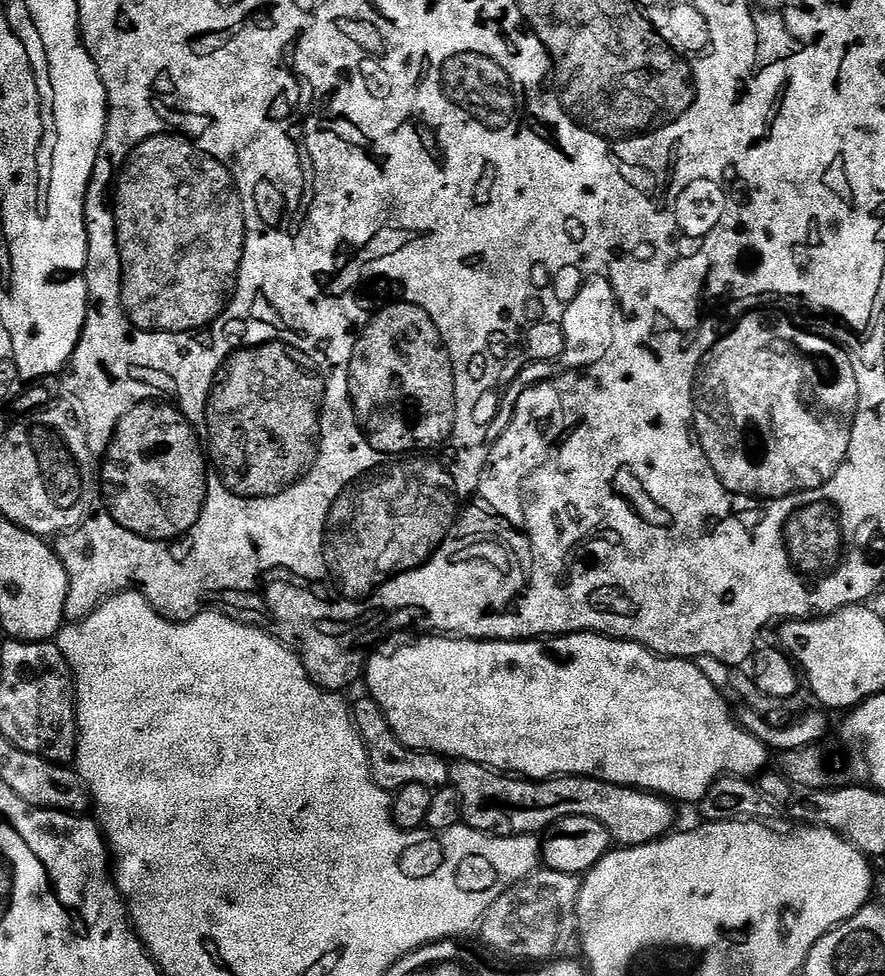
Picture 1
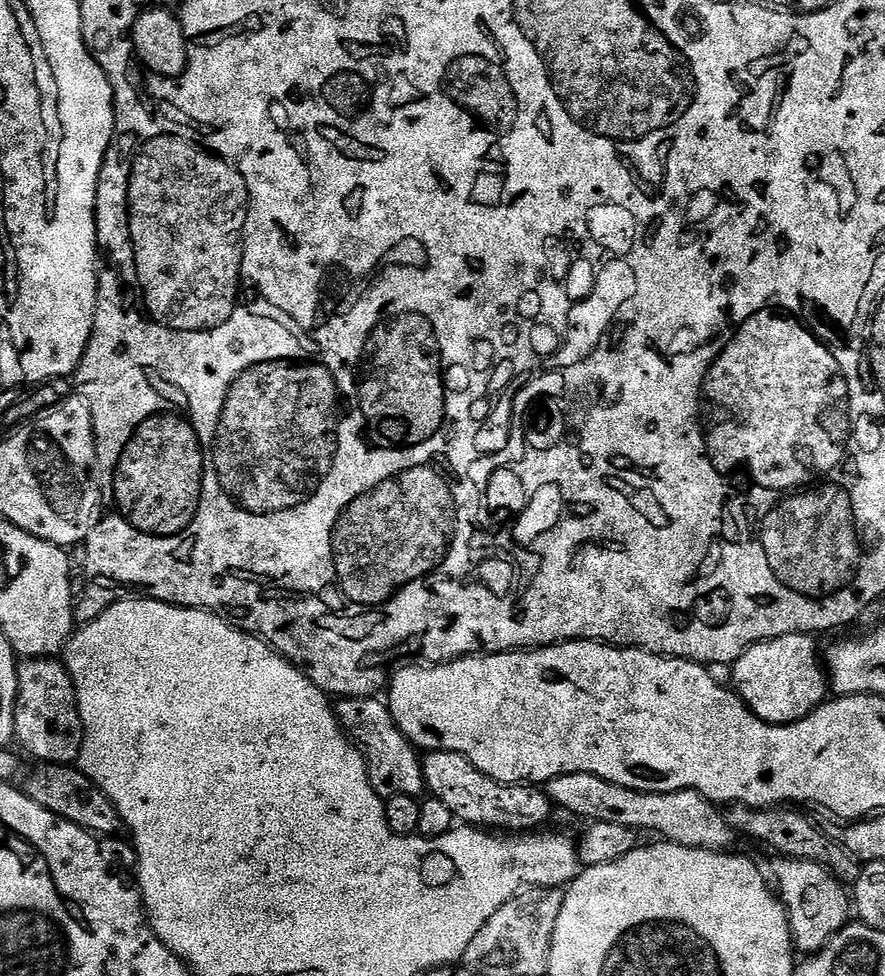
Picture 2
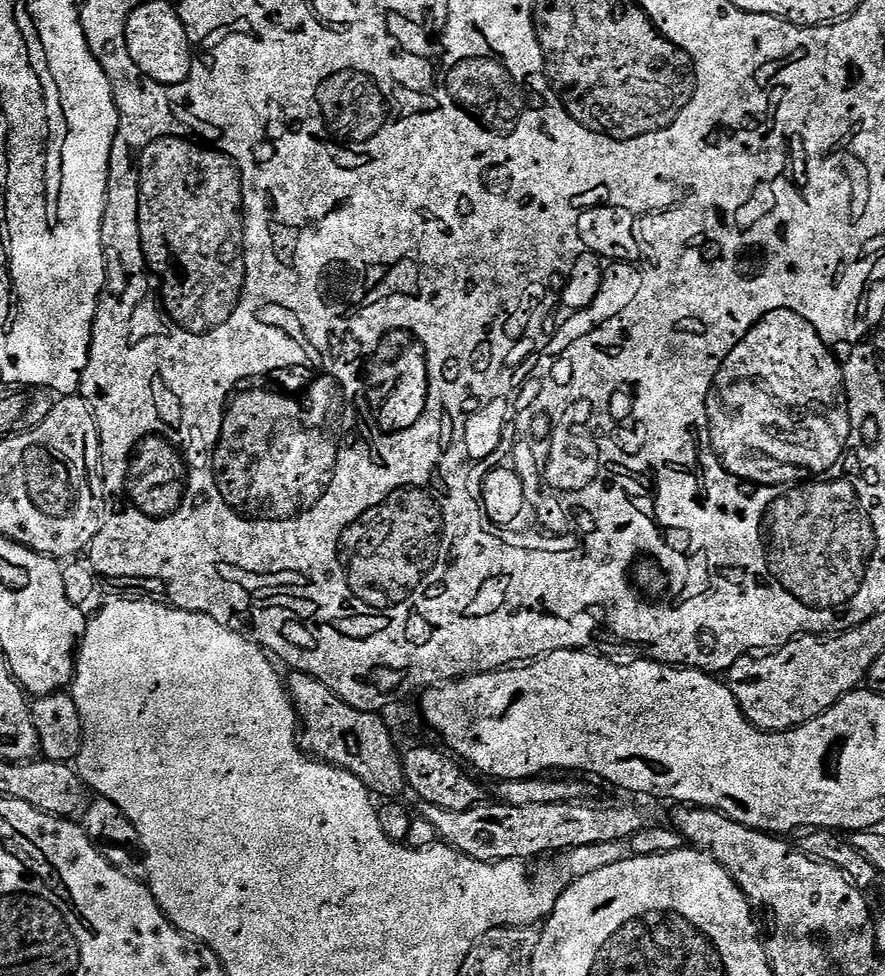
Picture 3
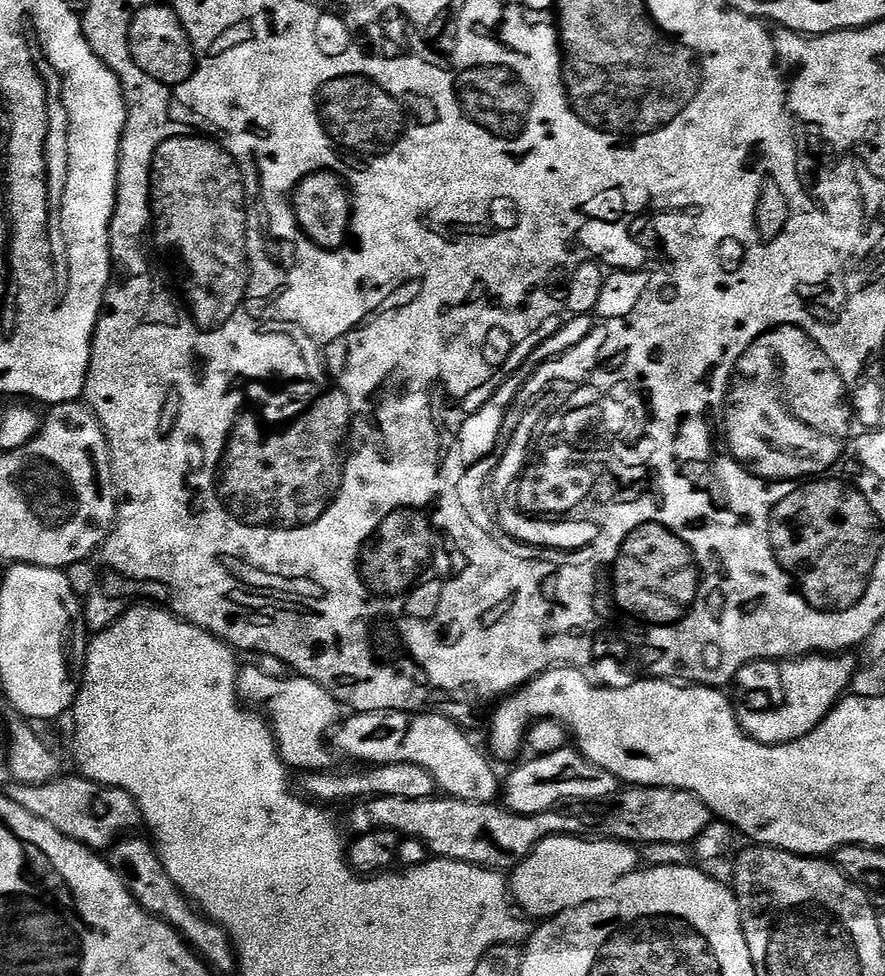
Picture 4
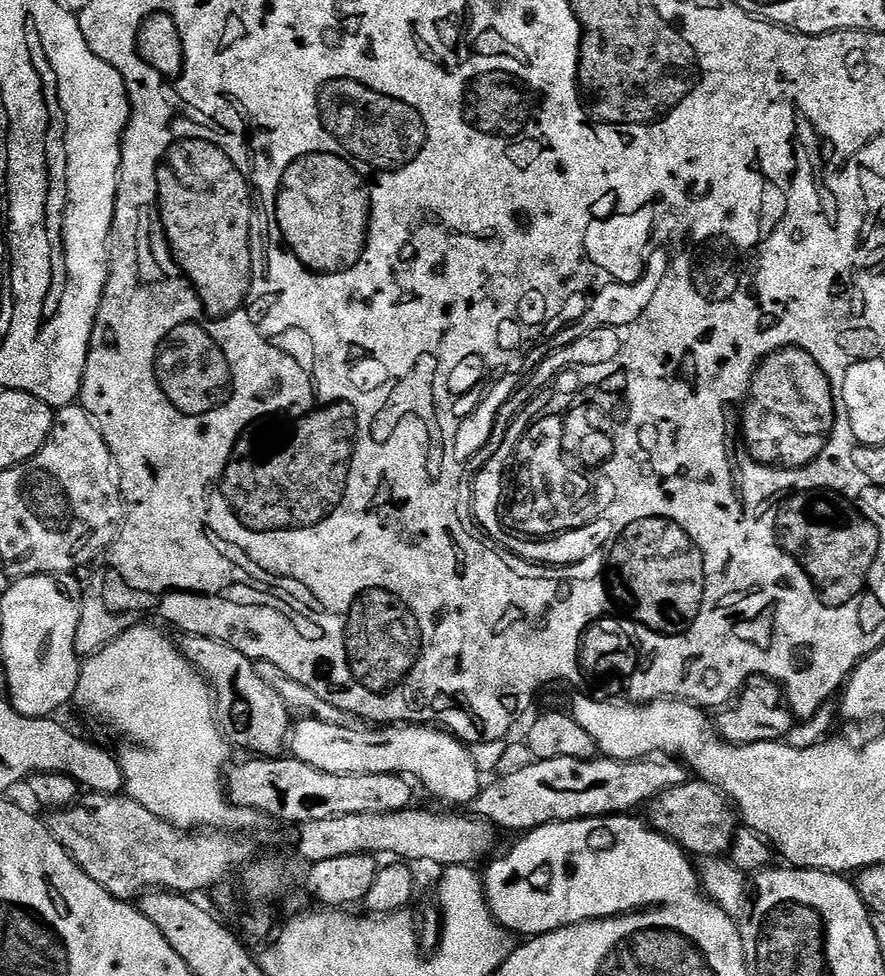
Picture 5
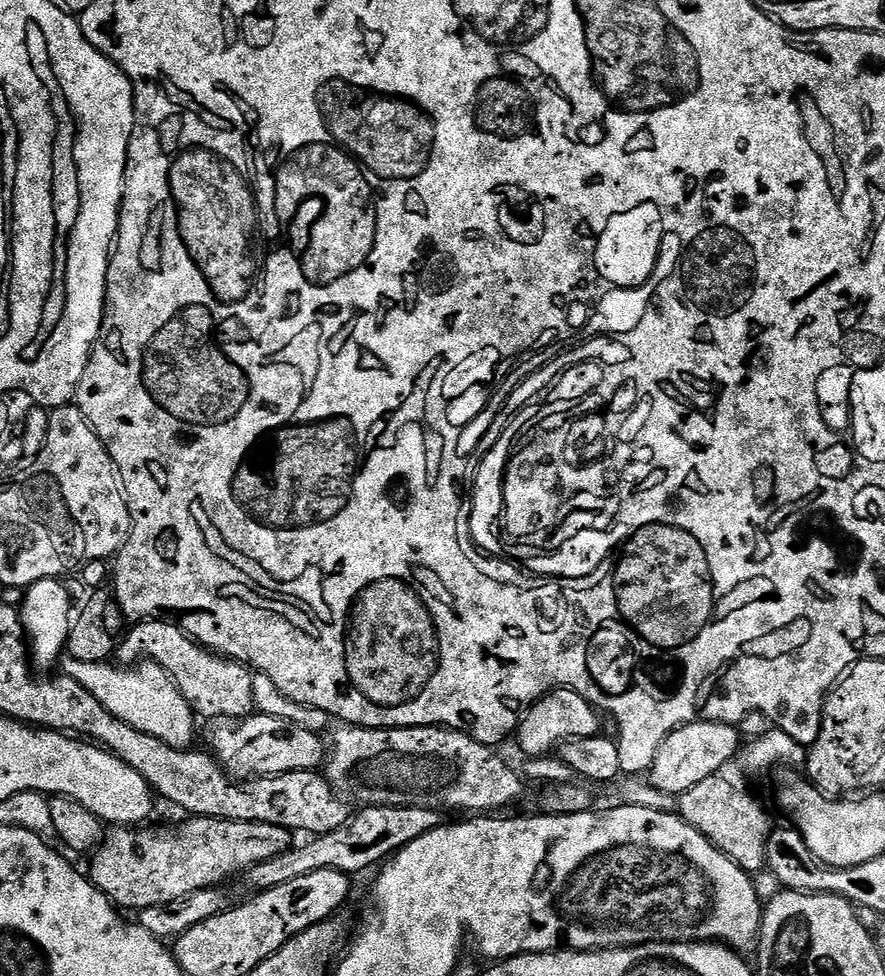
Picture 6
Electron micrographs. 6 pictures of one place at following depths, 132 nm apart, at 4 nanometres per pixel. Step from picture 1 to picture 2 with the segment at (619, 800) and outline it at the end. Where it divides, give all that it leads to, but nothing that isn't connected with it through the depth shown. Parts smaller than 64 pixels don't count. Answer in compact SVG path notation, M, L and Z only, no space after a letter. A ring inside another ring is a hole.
M428 752L423 757L424 787L431 799L446 805L446 810L457 821L468 826L479 826L484 830L492 828L513 828L513 833L528 834L540 830L554 813L554 805L548 799L547 791L540 786L526 784L500 784L494 778L482 774L462 754L453 752Z

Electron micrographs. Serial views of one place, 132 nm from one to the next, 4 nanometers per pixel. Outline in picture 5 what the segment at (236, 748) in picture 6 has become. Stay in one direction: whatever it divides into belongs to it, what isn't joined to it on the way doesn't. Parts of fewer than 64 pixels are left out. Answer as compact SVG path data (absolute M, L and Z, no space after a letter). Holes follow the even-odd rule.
M300 720L291 725L290 728L290 756L293 760L301 760L306 762L306 766L314 766L314 770L322 770L326 774L394 774L401 775L405 778L411 778L417 785L421 784L430 795L436 800L445 800L446 803L452 804L448 806L460 806L456 804L464 804L470 806L478 798L482 787L482 779L480 780L480 768L476 765L476 760L471 756L469 749L464 741L457 740L451 732L441 730L436 726L427 724L385 724L383 726L356 726L360 728L351 728L348 724L335 724L332 720Z

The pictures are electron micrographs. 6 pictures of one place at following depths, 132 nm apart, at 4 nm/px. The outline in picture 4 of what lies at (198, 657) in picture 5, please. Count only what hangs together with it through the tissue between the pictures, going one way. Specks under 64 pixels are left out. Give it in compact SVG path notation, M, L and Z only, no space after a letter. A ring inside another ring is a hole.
M241 667L236 678L236 691L241 701L247 702L266 717L272 729L272 735L276 737L280 758L289 769L301 768L301 773L304 774L331 769L334 752L330 747L330 733L341 719L342 705L318 682L299 674L292 674L289 677L289 680L283 680L282 677L271 676L270 673L263 672L260 668Z

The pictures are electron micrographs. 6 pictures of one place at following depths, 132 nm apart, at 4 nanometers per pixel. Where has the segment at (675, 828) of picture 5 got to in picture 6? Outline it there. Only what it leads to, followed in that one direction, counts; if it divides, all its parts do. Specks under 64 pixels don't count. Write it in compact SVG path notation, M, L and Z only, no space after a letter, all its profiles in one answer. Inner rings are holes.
M717 774L690 786L678 798L678 815L694 830L698 830L716 847L719 852L729 856L743 872L755 874L766 868L766 842L770 831L768 816L764 808L748 792L743 792L736 784L723 780Z

